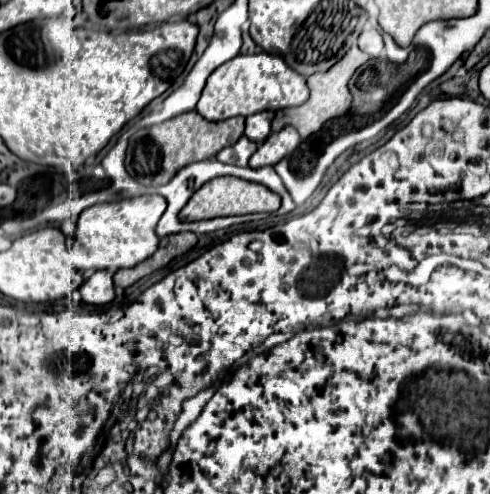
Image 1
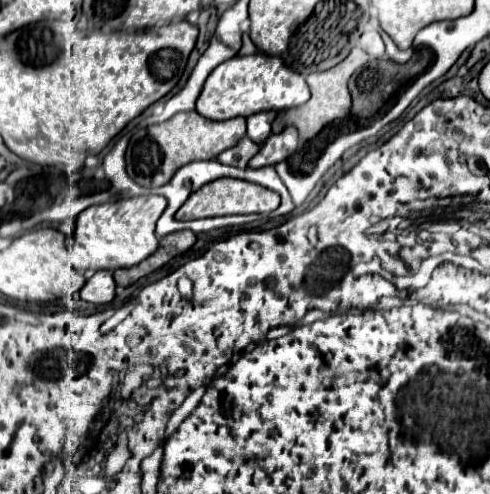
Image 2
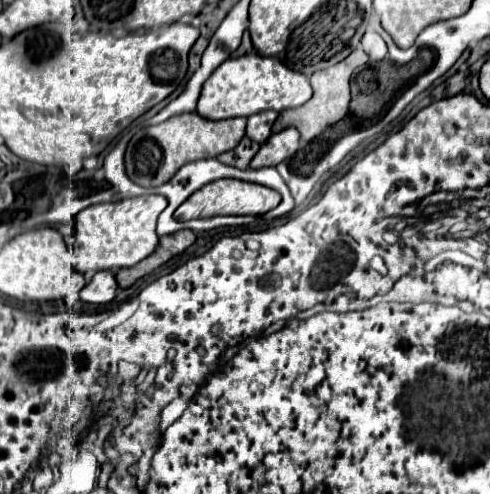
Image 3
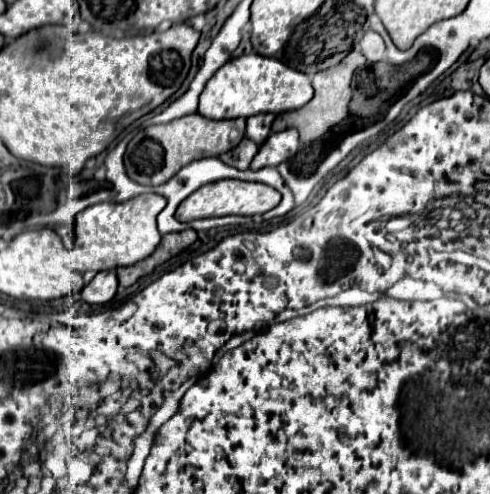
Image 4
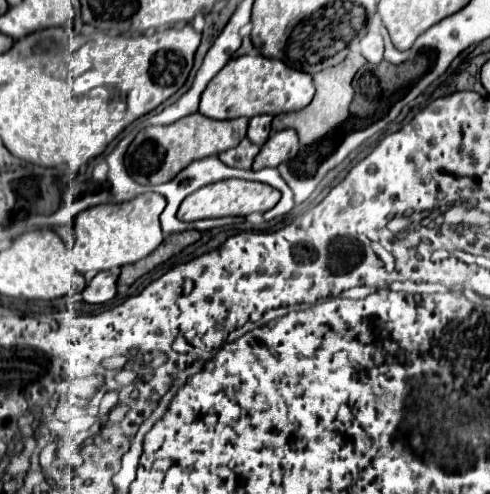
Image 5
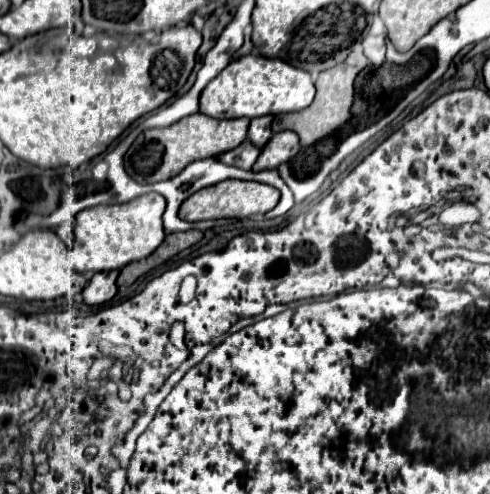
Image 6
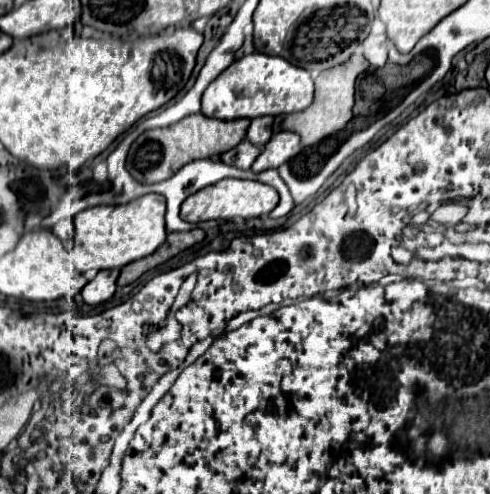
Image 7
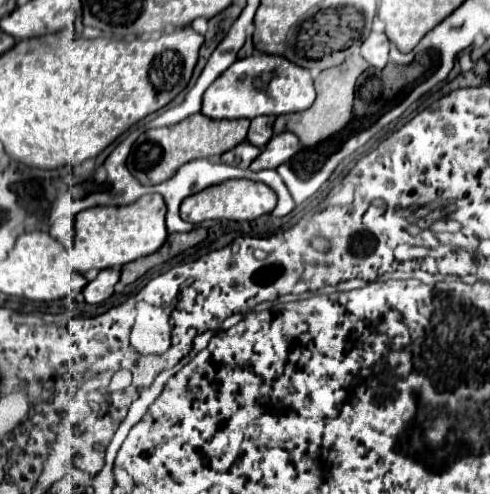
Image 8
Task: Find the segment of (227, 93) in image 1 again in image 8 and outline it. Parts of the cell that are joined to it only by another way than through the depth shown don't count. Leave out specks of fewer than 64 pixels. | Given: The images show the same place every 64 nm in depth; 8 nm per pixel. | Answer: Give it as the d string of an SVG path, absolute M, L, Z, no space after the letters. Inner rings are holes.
M254 52L248 58L236 60L222 78L216 78L204 94L202 114L208 118L256 118L264 114L290 114L302 112L314 102L314 84L310 70L292 64L282 56Z

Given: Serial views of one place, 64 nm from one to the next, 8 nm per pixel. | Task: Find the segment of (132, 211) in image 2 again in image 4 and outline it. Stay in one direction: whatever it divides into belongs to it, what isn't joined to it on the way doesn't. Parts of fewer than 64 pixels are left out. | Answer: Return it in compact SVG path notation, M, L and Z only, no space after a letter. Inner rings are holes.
M148 192L126 202L102 202L82 210L76 216L76 246L74 246L74 268L78 272L86 270L116 270L120 266L132 266L152 254L160 244L160 234L156 228L156 216L164 210L166 198Z

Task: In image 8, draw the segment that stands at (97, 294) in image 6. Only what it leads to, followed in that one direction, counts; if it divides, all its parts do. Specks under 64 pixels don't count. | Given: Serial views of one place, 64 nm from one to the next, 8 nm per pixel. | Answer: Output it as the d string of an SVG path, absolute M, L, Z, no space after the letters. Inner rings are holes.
M106 268L102 270L92 282L86 284L86 288L82 290L84 298L88 304L98 304L108 300L114 294L114 286L120 278L120 268Z

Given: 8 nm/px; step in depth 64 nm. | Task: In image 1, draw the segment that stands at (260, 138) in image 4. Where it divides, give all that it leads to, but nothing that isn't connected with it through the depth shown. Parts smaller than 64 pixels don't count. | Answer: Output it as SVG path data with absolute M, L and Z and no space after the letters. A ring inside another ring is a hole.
M262 112L262 114L254 114L250 118L246 118L246 136L256 142L262 144L268 134L270 134L270 122L274 118L274 112Z

